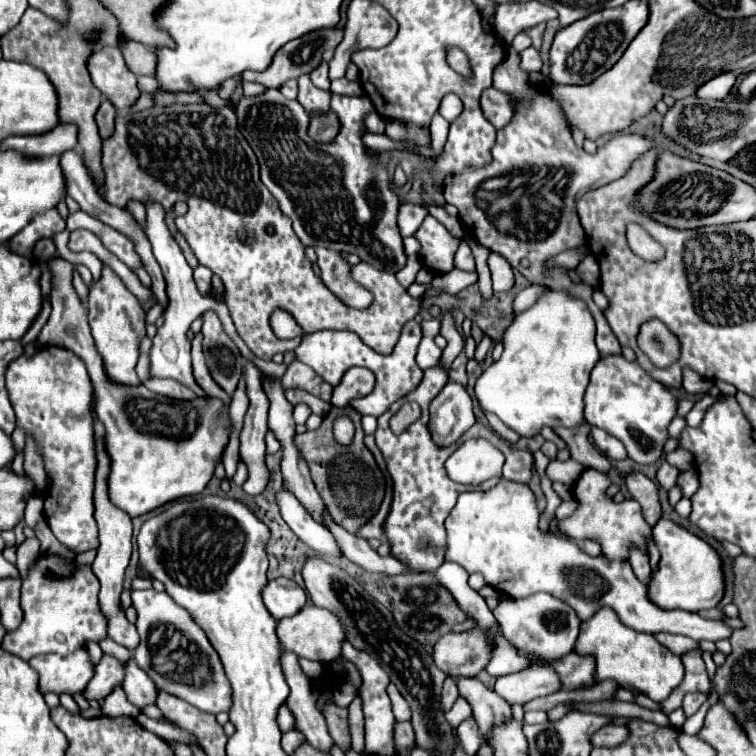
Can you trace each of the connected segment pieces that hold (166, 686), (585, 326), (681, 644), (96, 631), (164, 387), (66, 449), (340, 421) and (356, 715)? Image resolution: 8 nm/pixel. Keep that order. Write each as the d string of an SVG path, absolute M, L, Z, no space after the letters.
M154 589L132 591L130 597L138 615L136 629L140 635L140 645L134 651L134 659L150 675L156 687L188 701L206 713L216 715L220 711L228 711L232 705L230 683L214 647L206 639L206 633L194 623L190 613L168 593L158 593Z
M546 291L538 301L516 315L512 325L504 331L502 357L484 369L476 381L476 397L484 411L496 413L508 427L522 437L538 435L542 427L576 427L584 421L584 393L590 383L590 371L600 359L594 343L594 317L586 303L566 291Z
M656 633L654 635L666 649L670 649L674 655L682 657L686 651L694 651L694 649L700 649L700 645L690 639L690 637L684 637L684 635L672 635L672 633Z
M40 557L22 583L24 619L18 629L4 635L2 649L28 661L40 653L70 655L70 651L86 647L90 639L104 639L108 635L108 623L98 605L98 589L100 583L90 567L76 567L76 563L66 563L64 559Z
M146 379L144 385L150 387L150 391L172 397L172 399L194 399L194 395L196 395L190 387L186 387L174 379Z
M44 347L34 357L22 355L14 363L10 363L6 371L6 387L16 411L16 423L26 433L34 435L38 445L42 447L42 455L46 461L46 471L52 477L52 491L46 497L46 523L50 525L56 539L74 553L84 553L98 547L98 529L94 521L92 507L92 491L94 491L94 429L92 429L92 383L88 371L72 351L64 347Z
M338 417L333 425L335 440L341 445L349 445L353 441L355 428L348 417Z
M358 697L348 705L348 727L350 727L354 751L358 751L358 753L364 751L364 715L362 715Z

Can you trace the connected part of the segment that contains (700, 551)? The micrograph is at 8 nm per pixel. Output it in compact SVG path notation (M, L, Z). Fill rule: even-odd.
M660 519L652 529L656 547L660 549L660 567L652 575L648 585L648 595L652 603L662 609L684 609L684 611L702 611L716 607L724 597L724 571L722 559L714 547L704 539L690 533L670 519Z

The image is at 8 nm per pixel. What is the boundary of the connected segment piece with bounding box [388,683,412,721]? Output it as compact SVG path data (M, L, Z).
M392 683L388 685L388 697L390 697L390 701L392 701L392 711L394 711L396 721L410 721L410 717L412 717L410 705L408 705L408 701L398 693L398 689L396 689Z

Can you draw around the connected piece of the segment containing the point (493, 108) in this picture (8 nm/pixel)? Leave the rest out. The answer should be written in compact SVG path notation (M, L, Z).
M490 87L482 93L482 111L496 129L502 129L514 115L514 103L510 97L506 97L506 93Z

